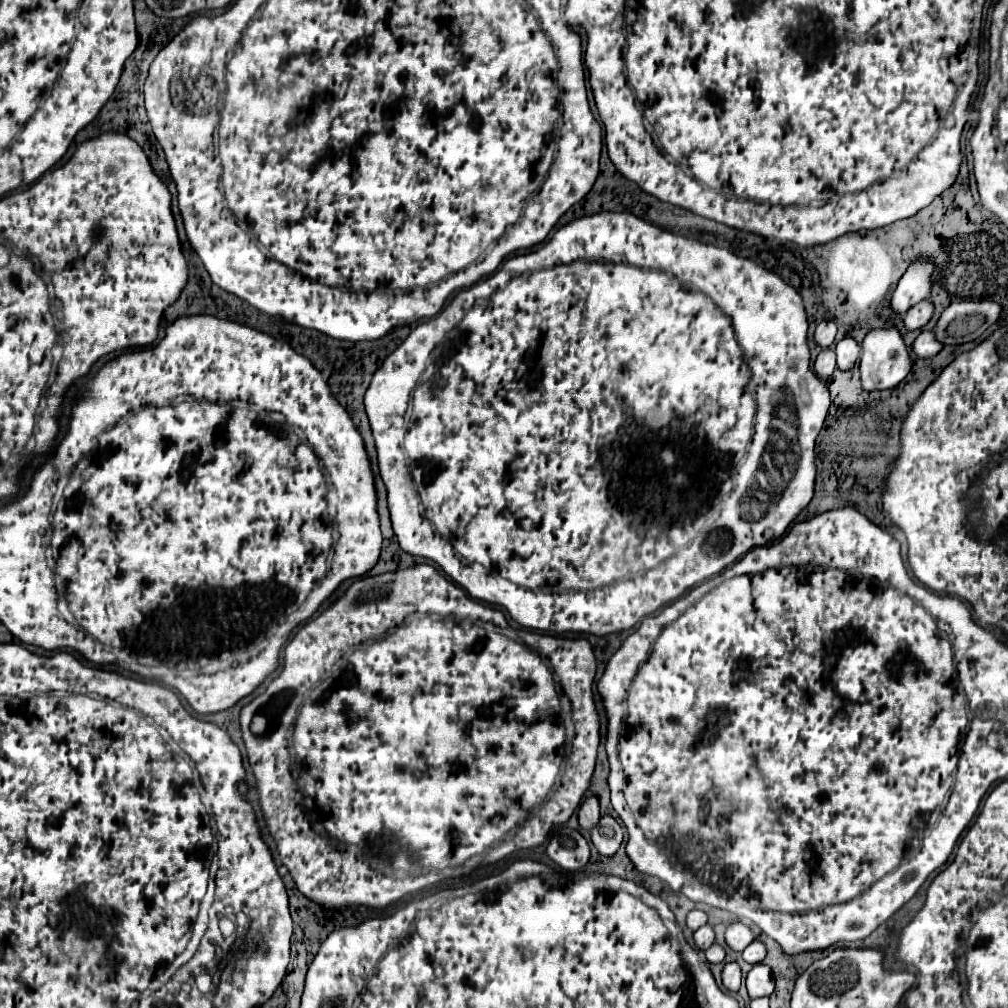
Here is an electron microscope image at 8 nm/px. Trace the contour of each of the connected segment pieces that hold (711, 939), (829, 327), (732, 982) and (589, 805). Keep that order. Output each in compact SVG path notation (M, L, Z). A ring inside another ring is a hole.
M703 925L701 929L695 931L695 943L699 949L709 949L715 943L715 933L711 925Z
M823 321L815 329L815 343L819 347L831 347L835 333L837 333L837 325L833 321Z
M727 963L723 967L723 985L725 989L729 991L739 991L739 985L741 985L741 969L737 963Z
M585 797L579 807L579 825L583 829L591 829L599 821L599 799L597 797Z

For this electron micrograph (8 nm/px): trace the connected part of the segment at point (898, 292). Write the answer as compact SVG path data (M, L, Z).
M929 255L917 257L903 277L897 283L897 289L893 291L891 309L895 313L907 313L913 305L927 299L931 293L931 275L935 271L935 263Z

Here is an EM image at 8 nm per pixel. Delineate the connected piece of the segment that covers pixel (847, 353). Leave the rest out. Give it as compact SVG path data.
M845 337L835 345L835 353L837 353L837 367L847 371L855 365L855 361L861 355L861 347L853 337Z

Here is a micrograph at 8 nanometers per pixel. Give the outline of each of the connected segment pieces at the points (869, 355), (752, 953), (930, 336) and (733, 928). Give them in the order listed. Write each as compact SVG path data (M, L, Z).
M897 327L873 329L865 335L861 355L863 389L893 389L911 371L911 355Z
M755 939L755 941L743 951L743 959L745 959L747 963L751 963L751 965L761 963L761 961L765 959L765 945Z
M923 331L913 343L913 353L917 357L935 357L941 349L943 349L943 343L937 341L933 331Z
M731 923L725 931L725 941L733 951L743 951L755 939L753 931L743 923Z

